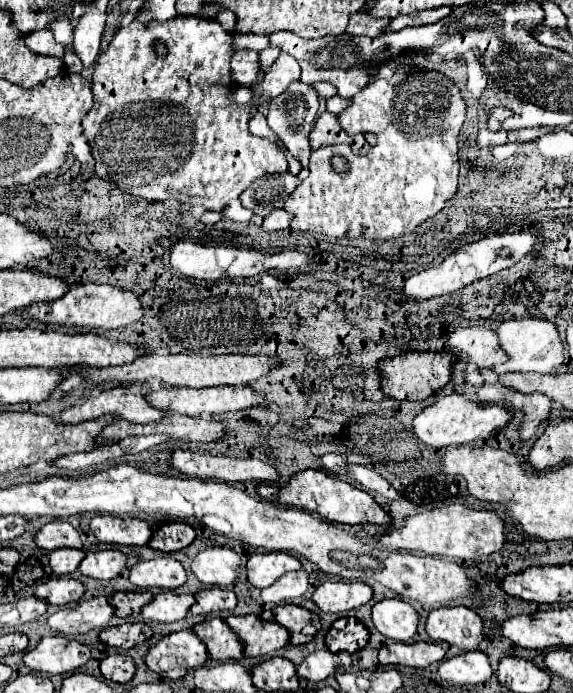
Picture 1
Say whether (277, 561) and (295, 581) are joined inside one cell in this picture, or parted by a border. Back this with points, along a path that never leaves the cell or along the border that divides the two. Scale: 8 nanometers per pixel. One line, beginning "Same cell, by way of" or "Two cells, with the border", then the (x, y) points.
Two cells, with the border (261, 591), (268, 586), (272, 586), (282, 574), (299, 570), (303, 567)

